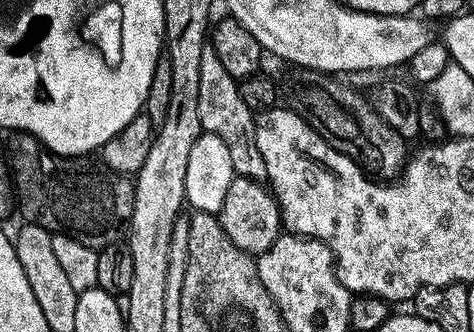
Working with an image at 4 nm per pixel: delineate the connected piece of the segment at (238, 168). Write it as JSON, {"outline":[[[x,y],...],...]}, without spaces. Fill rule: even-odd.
{"outline":[[[212,47],[203,51],[203,60],[199,67],[199,123],[206,133],[219,135],[227,143],[227,152],[231,154],[231,167],[234,174],[252,181],[264,182],[267,178],[267,163],[263,163],[263,154],[255,143],[254,110],[243,103],[239,81],[227,73],[220,57]]]}

